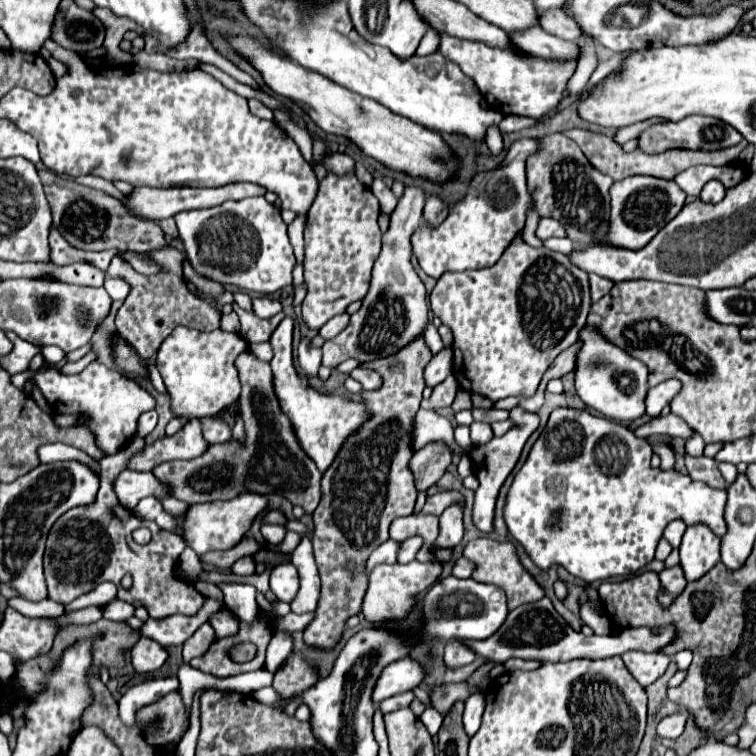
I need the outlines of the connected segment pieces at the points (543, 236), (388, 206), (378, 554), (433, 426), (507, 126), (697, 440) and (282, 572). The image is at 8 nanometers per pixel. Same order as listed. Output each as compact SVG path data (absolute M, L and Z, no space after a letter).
M542 218L540 224L538 224L538 230L536 230L536 236L538 236L540 240L548 240L548 238L554 238L554 236L562 238L562 236L566 236L566 232L564 232L564 228L562 228L556 220L552 220L552 218Z
M379 178L374 179L370 189L380 202L380 212L390 215L398 203L392 190Z
M386 540L380 548L376 548L376 552L372 552L368 556L368 560L364 562L364 574L370 574L370 570L376 564L394 564L396 562L396 550L398 550L398 542L396 540Z
M420 410L416 414L416 424L414 424L414 434L412 434L412 448L420 450L428 442L436 442L436 440L446 442L450 446L450 450L456 456L460 456L460 448L454 442L452 424L446 418L432 412L432 410Z
M506 115L498 125L501 133L511 133L535 126L535 124L544 123L546 120L535 120L533 118L517 115Z
M694 434L692 438L686 440L686 454L690 454L690 456L702 456L704 454L704 446L706 446L706 442L702 440L702 436Z
M292 564L274 566L274 570L270 574L270 590L280 602L290 604L290 600L294 600L296 592L300 590L300 578L298 578L296 566L292 566Z

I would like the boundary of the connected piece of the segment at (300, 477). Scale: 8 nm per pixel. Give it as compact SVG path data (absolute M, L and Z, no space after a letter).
M242 352L236 358L240 372L242 394L238 398L240 414L244 420L246 440L240 442L230 438L228 444L214 444L206 454L192 460L174 460L156 466L152 472L162 480L172 484L174 498L188 504L230 500L244 492L256 494L280 494L294 506L302 506L306 514L312 514L320 502L320 470L310 456L304 456L296 434L292 432L292 422L284 416L280 402L276 400L272 370L268 362L258 360L252 352Z

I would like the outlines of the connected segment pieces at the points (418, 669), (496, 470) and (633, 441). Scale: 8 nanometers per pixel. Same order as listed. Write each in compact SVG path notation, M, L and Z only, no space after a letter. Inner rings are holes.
M412 658L396 660L394 664L388 664L380 674L380 680L376 682L372 698L378 704L384 698L390 698L394 694L414 690L416 686L420 686L424 678L426 678L426 670L418 660L412 660Z
M520 406L510 410L510 422L512 428L502 436L502 438L492 438L488 444L484 446L474 446L470 450L470 460L472 460L472 468L476 478L480 480L480 486L476 490L476 502L474 502L474 524L478 526L478 530L482 532L490 532L492 530L492 518L494 518L494 504L496 504L496 496L500 492L500 486L504 484L504 480L508 478L508 474L512 472L512 468L516 466L520 452L528 440L528 436L538 428L540 418L538 414L532 414Z
M554 408L542 434L538 436L538 440L534 442L524 466L518 470L518 474L514 476L514 482L508 490L508 496L506 496L506 502L504 502L504 520L506 520L506 526L510 530L510 534L524 546L526 554L532 558L532 562L542 568L542 570L548 570L550 566L558 564L558 566L564 566L572 576L584 580L584 582L594 582L594 580L606 580L606 578L614 578L614 576L628 576L628 574L636 574L640 568L644 568L646 564L650 564L654 560L654 550L656 550L656 544L666 528L666 524L674 518L682 518L686 524L696 524L696 522L702 522L702 524L708 524L712 528L712 532L716 536L724 536L724 532L728 530L728 526L724 524L724 500L726 498L726 492L724 490L714 490L710 486L706 486L704 482L694 482L690 476L684 476L676 470L670 470L670 472L662 472L660 468L652 468L650 466L650 458L652 458L652 446L648 444L648 440L644 438L638 438L634 436L634 432L618 422L612 422L608 418L602 418L602 416L594 416L594 414L588 414L588 410L578 410L578 408ZM560 508L562 510L562 520L556 528L550 528L550 512Z

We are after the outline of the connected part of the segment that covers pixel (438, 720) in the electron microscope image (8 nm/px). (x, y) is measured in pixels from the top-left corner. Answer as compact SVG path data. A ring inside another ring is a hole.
M428 706L428 708L422 712L420 720L424 722L424 726L428 728L428 732L430 732L432 736L434 736L434 734L440 730L440 726L442 726L442 714L440 714L438 710L434 710L432 706Z

